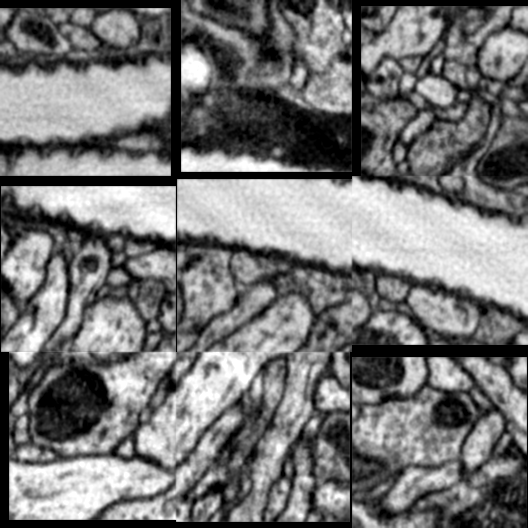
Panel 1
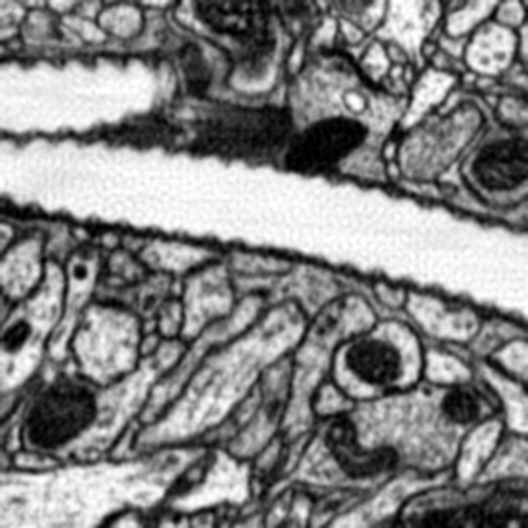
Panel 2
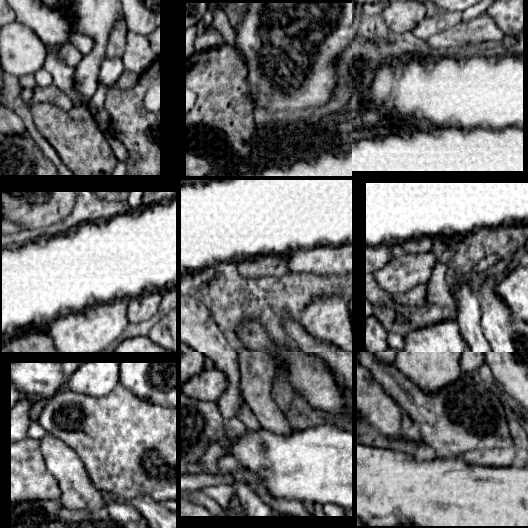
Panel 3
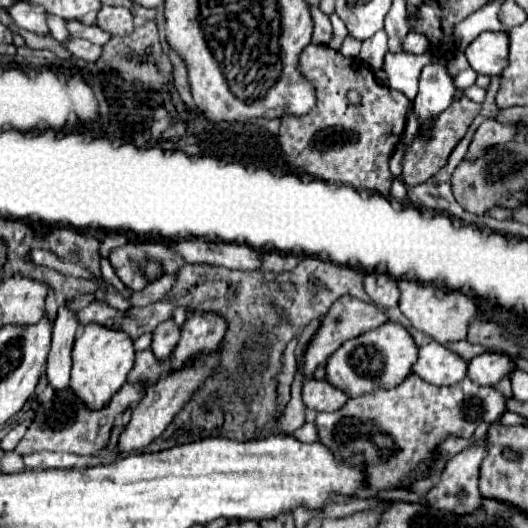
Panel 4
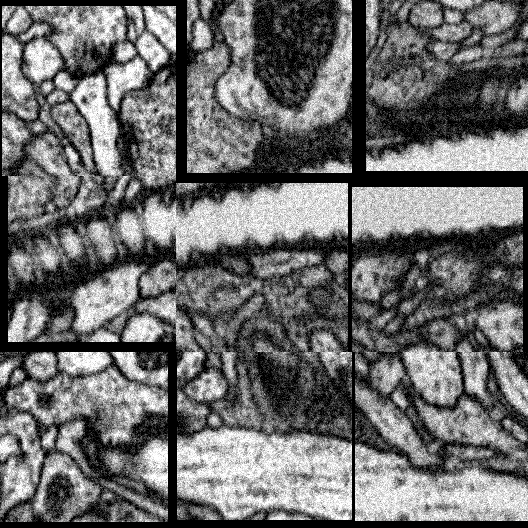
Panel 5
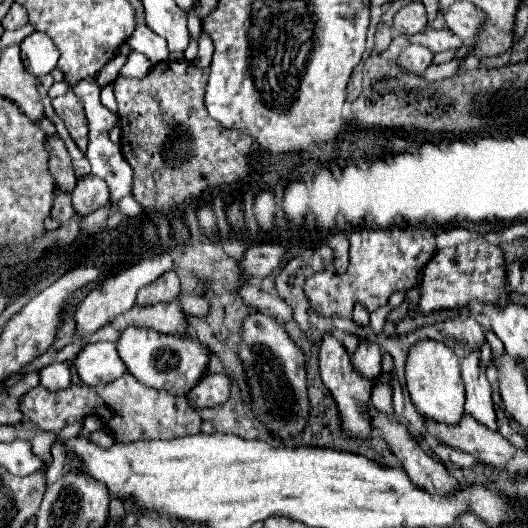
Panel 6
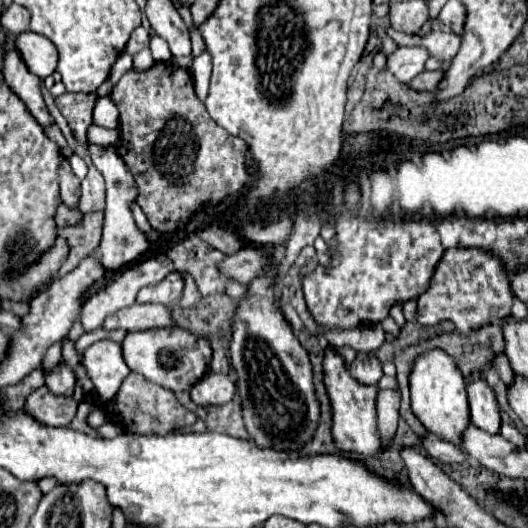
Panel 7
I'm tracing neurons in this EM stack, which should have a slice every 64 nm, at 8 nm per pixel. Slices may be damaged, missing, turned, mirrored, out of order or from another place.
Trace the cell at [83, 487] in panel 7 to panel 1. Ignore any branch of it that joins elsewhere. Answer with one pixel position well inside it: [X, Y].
[478, 448]

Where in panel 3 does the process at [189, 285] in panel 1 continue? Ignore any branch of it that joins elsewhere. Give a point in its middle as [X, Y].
[327, 318]

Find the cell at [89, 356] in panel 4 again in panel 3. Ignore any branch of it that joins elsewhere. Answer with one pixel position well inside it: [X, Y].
[428, 352]

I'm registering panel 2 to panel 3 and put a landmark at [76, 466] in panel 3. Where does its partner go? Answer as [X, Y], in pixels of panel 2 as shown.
[462, 456]

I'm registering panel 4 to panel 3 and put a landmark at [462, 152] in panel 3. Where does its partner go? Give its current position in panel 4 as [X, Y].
[60, 158]

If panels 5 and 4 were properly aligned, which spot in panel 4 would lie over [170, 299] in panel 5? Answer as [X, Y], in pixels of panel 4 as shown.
[364, 309]

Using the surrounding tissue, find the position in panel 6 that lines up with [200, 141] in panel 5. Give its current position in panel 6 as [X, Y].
[189, 145]

